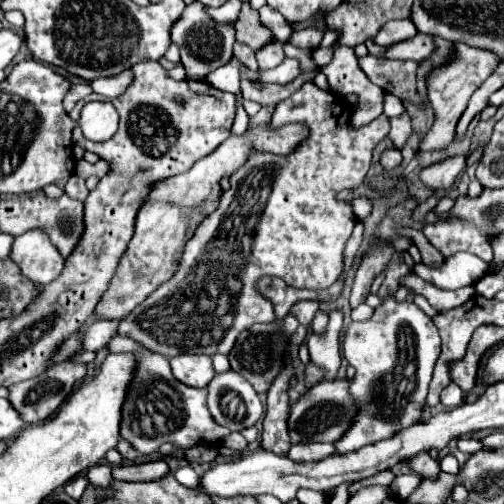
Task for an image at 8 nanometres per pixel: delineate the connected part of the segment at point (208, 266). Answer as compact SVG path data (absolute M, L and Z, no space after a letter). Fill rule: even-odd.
M307 81L297 93L275 107L269 125L279 129L289 123L307 125L309 137L287 155L261 151L249 153L249 159L231 175L231 187L221 193L219 207L199 223L193 237L187 241L175 275L119 323L119 337L131 337L167 359L181 353L215 355L219 351L227 355L243 329L249 329L253 323L275 319L273 303L257 291L261 277L279 277L286 285L297 289L325 289L337 281L343 269L345 241L351 237L357 223L351 205L339 201L337 191L359 187L363 183L371 165L373 149L389 133L389 119L383 113L371 123L355 129L349 123L349 113L335 113L333 105L327 103L327 91L319 89L313 81Z

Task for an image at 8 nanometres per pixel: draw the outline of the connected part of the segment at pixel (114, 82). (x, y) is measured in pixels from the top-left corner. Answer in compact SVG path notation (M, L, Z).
M127 69L127 71L119 73L119 75L115 75L115 77L91 81L91 89L93 89L95 93L99 93L99 95L111 99L111 97L119 95L121 89L125 89L129 83L131 83L131 73L129 73L129 69Z

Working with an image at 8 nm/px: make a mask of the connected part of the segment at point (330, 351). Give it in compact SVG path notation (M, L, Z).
M331 311L329 313L329 325L323 335L309 335L309 355L311 363L315 363L319 369L323 369L321 381L335 381L339 365L341 365L341 353L339 353L339 337L343 331L343 313Z

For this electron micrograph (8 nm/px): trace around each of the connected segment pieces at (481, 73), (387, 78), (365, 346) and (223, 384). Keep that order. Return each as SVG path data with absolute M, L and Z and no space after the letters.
M455 43L455 57L449 65L433 71L427 77L427 85L429 85L429 101L435 109L435 121L431 125L431 129L427 131L427 135L423 137L419 151L443 151L445 147L449 147L449 143L455 139L455 125L461 117L461 113L465 111L469 97L475 93L475 89L493 73L493 69L499 63L499 57L485 51L485 49L473 49L469 45L459 45Z
M361 57L361 69L383 91L401 97L415 97L415 73L421 61L401 61L387 57Z
M387 295L383 303L375 307L371 319L351 321L343 335L343 355L349 361L349 365L355 367L355 377L349 383L349 395L357 407L357 413L351 427L333 443L335 455L347 455L359 451L365 445L375 445L379 441L395 437L395 433L399 433L401 429L419 423L439 353L441 353L441 337L437 333L433 319L425 315L415 303L397 301L395 295Z
M233 369L217 373L207 385L207 391L207 405L213 419L231 431L251 427L263 415L259 395L253 391L249 381Z

